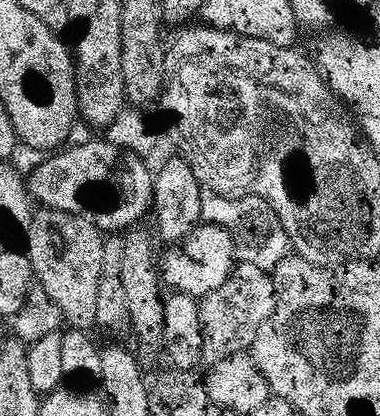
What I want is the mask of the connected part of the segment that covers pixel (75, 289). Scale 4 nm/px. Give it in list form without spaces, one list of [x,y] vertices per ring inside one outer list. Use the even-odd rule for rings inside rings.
[[[48,209],[34,210],[31,217],[31,225],[25,230],[23,236],[23,250],[25,256],[31,261],[31,269],[33,270],[33,277],[36,286],[43,289],[43,293],[47,293],[47,297],[51,297],[51,301],[55,301],[55,305],[59,305],[59,313],[62,320],[69,327],[78,327],[81,331],[89,331],[97,322],[95,317],[95,304],[97,304],[97,296],[99,290],[99,277],[101,276],[101,270],[103,269],[103,249],[105,248],[106,236],[103,234],[100,227],[93,222],[92,218],[85,213],[71,213],[70,211],[50,211]]]

